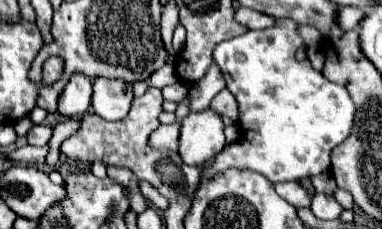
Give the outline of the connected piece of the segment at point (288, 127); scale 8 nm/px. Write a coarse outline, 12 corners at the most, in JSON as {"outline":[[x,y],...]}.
{"outline":[[276,18],[214,50],[240,142],[204,168],[324,174],[352,132],[344,86]]}

